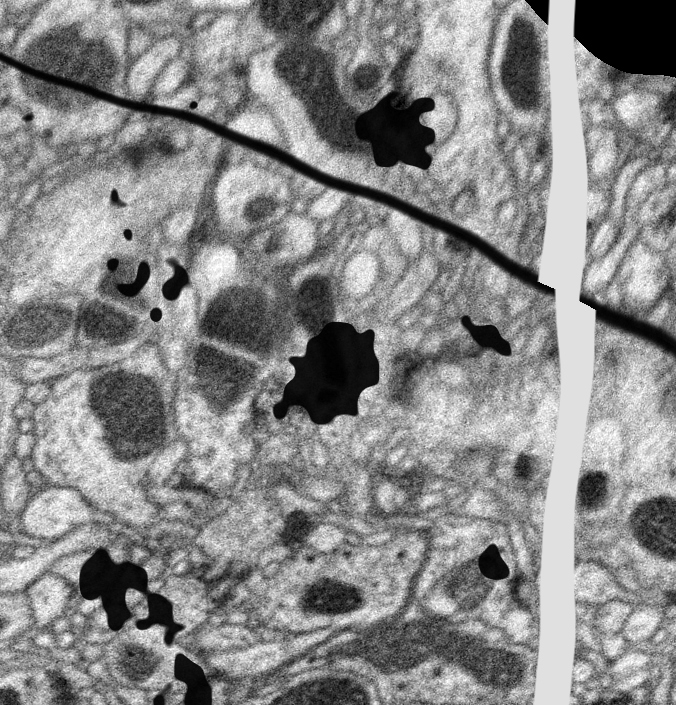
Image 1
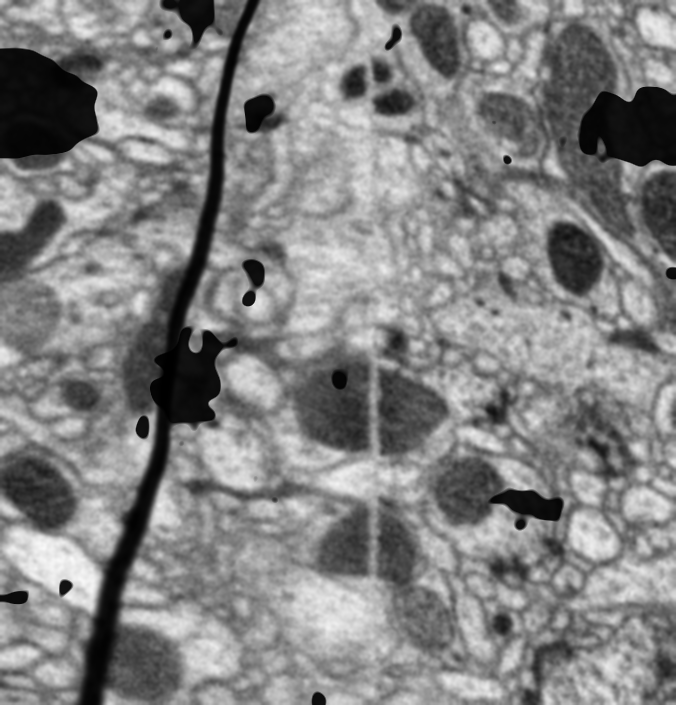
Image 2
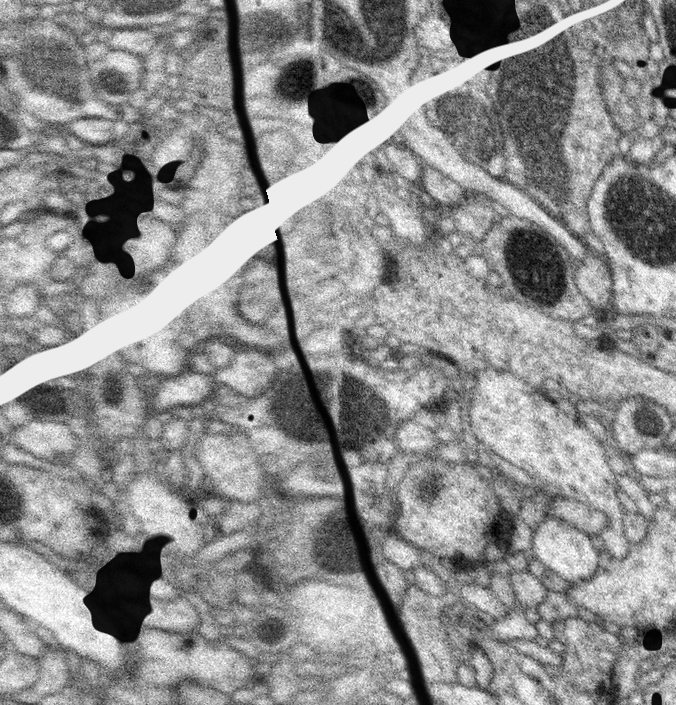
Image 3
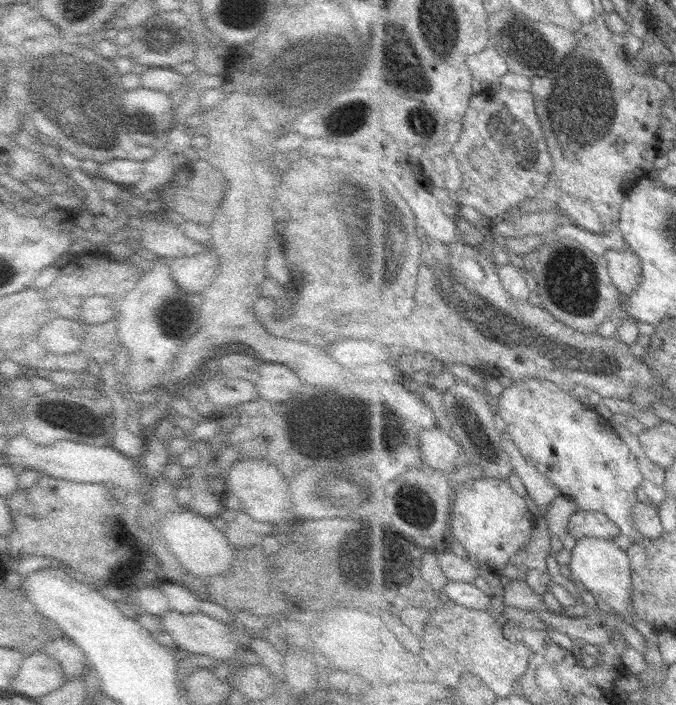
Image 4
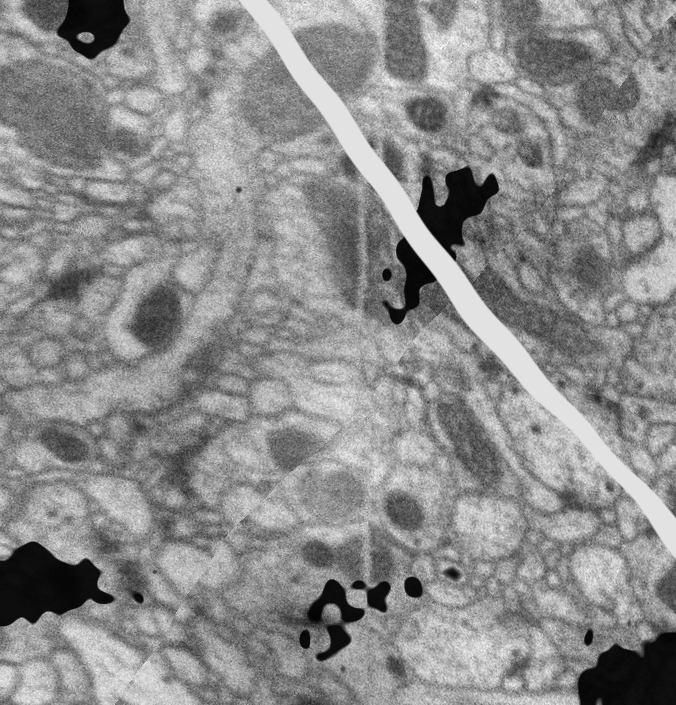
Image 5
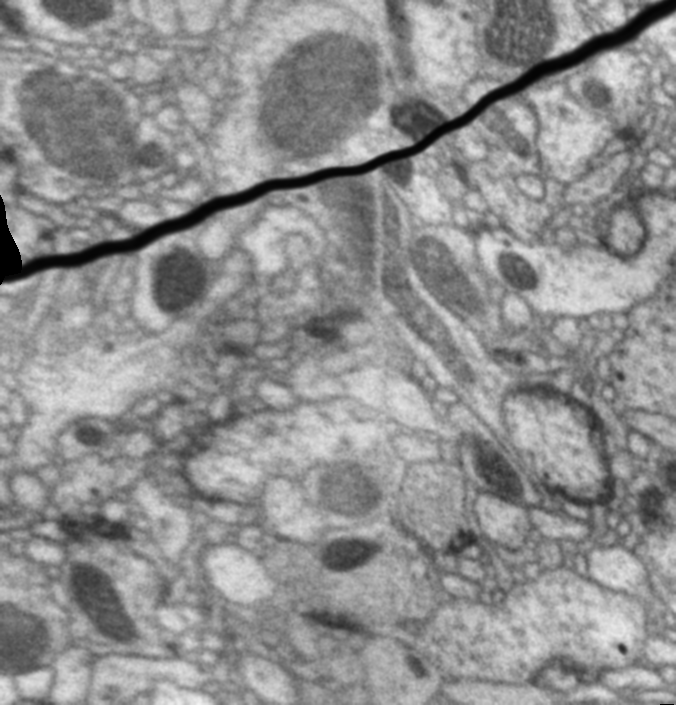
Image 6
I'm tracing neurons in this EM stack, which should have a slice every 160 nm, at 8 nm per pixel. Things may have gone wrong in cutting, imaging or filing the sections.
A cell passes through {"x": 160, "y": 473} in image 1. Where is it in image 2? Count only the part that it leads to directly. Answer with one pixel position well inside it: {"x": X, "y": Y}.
{"x": 474, "y": 436}

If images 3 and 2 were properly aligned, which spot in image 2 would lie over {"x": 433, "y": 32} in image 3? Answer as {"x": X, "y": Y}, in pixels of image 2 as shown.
{"x": 484, "y": 44}

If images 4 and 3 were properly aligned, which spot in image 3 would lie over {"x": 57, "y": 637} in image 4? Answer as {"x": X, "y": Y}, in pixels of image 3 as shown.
{"x": 41, "y": 633}

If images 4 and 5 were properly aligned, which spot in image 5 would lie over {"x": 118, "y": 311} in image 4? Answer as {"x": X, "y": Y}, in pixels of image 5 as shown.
{"x": 101, "y": 327}

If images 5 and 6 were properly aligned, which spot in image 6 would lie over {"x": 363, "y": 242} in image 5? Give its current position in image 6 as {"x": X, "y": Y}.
{"x": 378, "y": 225}

